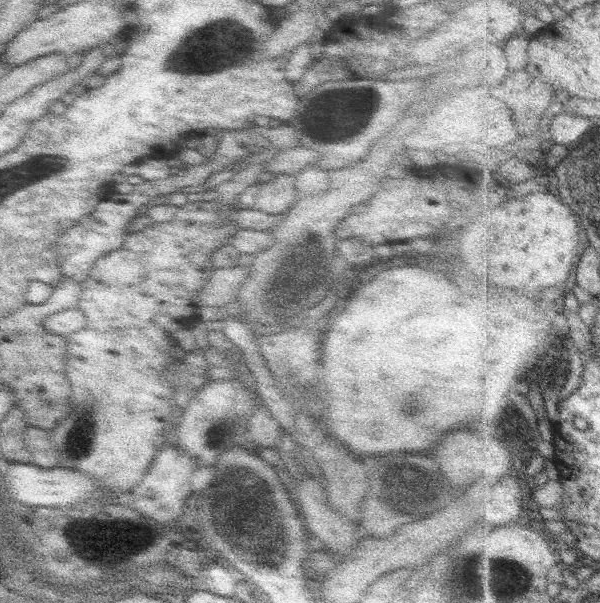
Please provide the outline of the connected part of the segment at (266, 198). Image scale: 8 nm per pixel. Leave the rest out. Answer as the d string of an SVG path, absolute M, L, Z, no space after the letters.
M278 173L271 181L261 183L253 207L277 215L297 201L295 175Z

